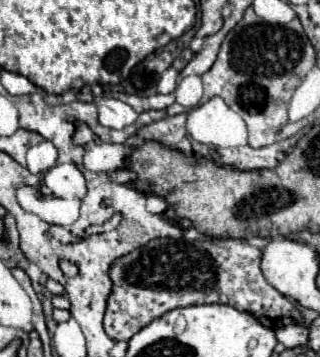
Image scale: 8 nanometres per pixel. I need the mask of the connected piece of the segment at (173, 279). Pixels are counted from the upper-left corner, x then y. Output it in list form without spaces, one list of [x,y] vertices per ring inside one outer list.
[[[153,239],[147,245],[135,249],[133,253],[117,259],[111,267],[111,279],[113,279],[113,291],[107,301],[105,311],[105,333],[113,341],[129,341],[137,331],[147,327],[151,321],[163,317],[165,313],[179,309],[179,307],[191,307],[191,305],[205,305],[205,303],[223,303],[231,305],[239,311],[249,311],[261,325],[277,331],[279,327],[291,325],[291,323],[303,323],[303,315],[297,309],[295,303],[291,303],[285,295],[281,295],[275,287],[267,283],[267,279],[261,273],[261,257],[263,251],[255,245],[249,245],[245,239],[215,239],[207,243],[199,241],[181,241],[181,239]]]

